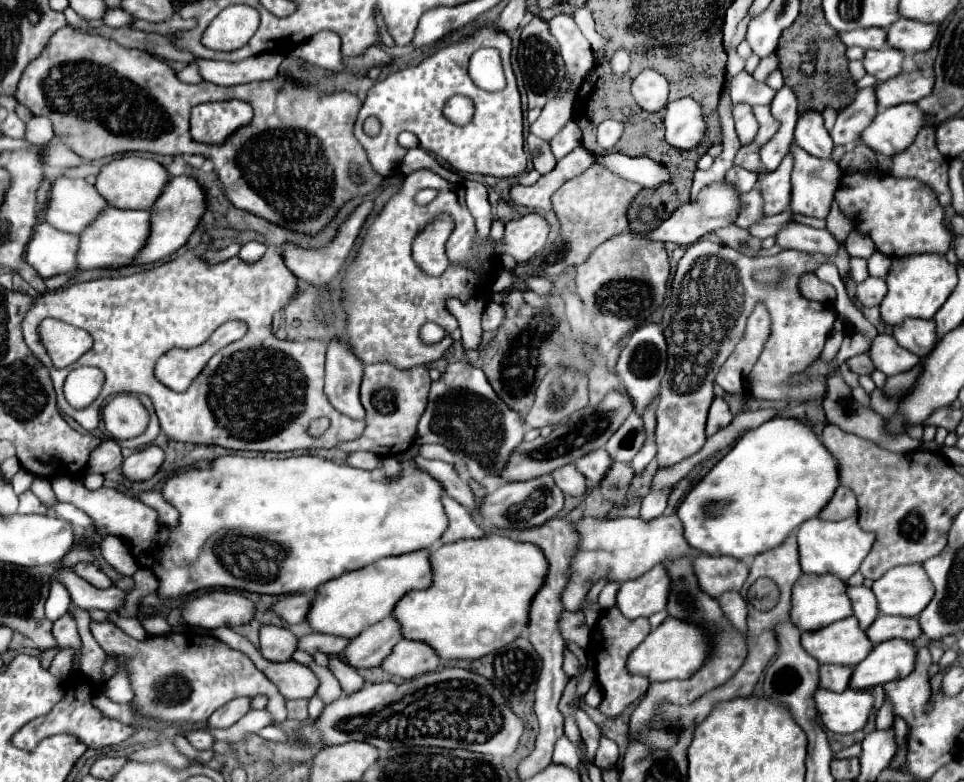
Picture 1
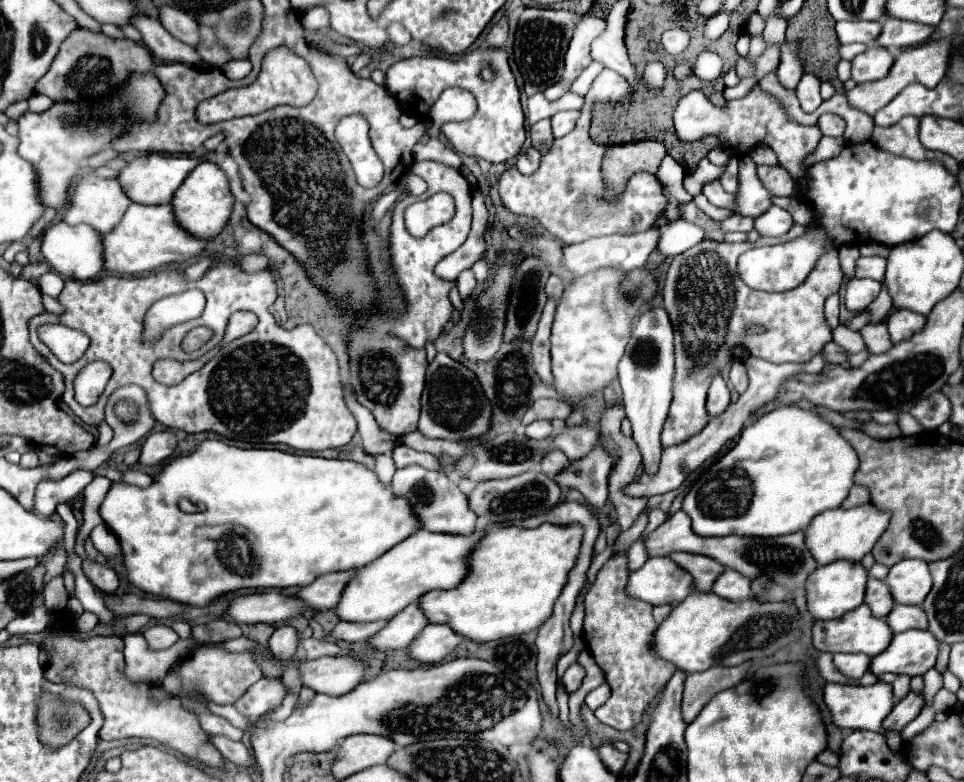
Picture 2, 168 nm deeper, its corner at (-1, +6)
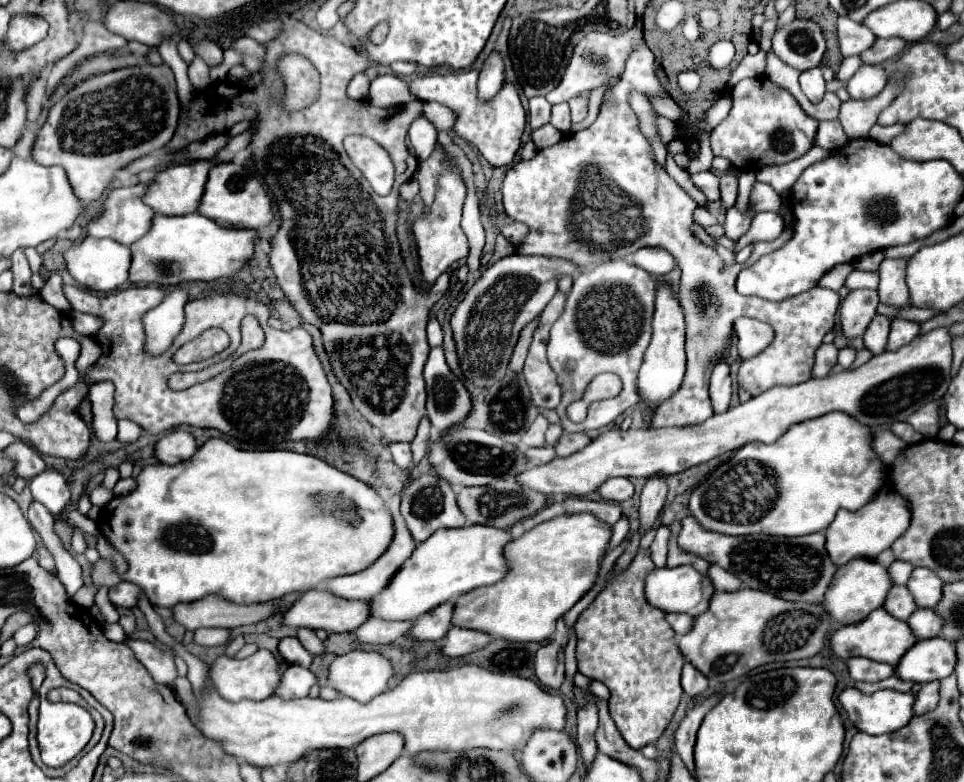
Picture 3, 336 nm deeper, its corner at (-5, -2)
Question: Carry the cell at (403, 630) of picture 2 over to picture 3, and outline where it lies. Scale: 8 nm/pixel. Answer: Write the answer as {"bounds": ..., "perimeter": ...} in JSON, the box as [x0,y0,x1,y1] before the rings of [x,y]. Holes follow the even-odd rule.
{"bounds":[409,604,453,640],"perimeter":[[[441,604],[439,608],[433,608],[427,612],[427,616],[419,616],[419,620],[413,622],[409,630],[409,638],[413,640],[441,640],[449,626],[451,626],[451,612],[453,604]]]}

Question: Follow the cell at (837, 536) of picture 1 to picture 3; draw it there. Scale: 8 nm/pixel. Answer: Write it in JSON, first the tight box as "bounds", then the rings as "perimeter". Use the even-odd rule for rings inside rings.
{"bounds":[825,492,911,566],"perimeter":[[[881,492],[875,500],[865,504],[863,508],[849,512],[839,510],[831,526],[825,530],[825,544],[835,566],[843,566],[853,558],[877,558],[883,550],[887,550],[909,526],[911,514],[905,500],[893,492]]]}

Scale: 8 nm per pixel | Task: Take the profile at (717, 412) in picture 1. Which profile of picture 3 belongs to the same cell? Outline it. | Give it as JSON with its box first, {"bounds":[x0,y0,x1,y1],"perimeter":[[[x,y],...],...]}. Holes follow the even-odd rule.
{"bounds":[709,362,731,414],"perimeter":[[[719,362],[711,374],[709,396],[711,396],[711,404],[713,404],[715,414],[723,414],[729,408],[731,378],[729,378],[729,366],[725,362]]]}

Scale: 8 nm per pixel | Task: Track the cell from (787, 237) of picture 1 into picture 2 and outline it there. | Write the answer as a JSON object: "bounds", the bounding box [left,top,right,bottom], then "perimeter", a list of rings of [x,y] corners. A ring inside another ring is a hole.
{"bounds":[755,206,793,236],"perimeter":[[[769,206],[767,212],[755,218],[755,230],[761,236],[781,236],[793,226],[793,218],[779,206]]]}

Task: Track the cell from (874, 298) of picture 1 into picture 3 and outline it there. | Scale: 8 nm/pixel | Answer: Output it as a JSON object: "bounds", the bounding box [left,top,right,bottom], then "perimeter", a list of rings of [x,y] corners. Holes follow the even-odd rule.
{"bounds":[841,290,877,338],"perimeter":[[[851,290],[841,304],[841,326],[847,338],[861,336],[877,314],[877,290]]]}

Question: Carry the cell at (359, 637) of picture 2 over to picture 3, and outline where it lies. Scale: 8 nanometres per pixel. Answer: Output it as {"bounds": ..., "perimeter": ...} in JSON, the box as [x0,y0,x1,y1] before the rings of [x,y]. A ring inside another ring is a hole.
{"bounds":[355,618,411,644],"perimeter":[[[379,618],[367,620],[367,624],[361,624],[355,630],[355,636],[359,642],[367,644],[391,644],[397,638],[405,636],[411,628],[411,622],[387,622]]]}

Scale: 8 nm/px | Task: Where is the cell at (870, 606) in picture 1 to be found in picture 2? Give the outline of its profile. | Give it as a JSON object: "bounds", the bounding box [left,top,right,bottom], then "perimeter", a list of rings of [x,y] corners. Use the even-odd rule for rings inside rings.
{"bounds":[865,578,895,618],"perimeter":[[[871,578],[867,582],[867,594],[865,594],[865,604],[869,604],[873,616],[885,618],[891,608],[895,606],[895,600],[891,598],[891,590],[887,588],[887,584],[883,580],[875,580]]]}

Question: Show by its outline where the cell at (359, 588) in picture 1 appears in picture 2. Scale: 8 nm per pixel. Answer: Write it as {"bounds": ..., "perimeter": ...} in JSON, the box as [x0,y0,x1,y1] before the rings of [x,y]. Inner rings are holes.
{"bounds":[335,532,485,622],"perimeter":[[[413,532],[409,538],[387,550],[381,558],[359,570],[359,580],[353,580],[343,592],[339,608],[335,608],[341,620],[371,622],[389,620],[411,602],[417,602],[431,590],[449,590],[459,586],[467,576],[471,550],[479,544],[485,532],[473,532],[469,536],[447,536],[439,532]]]}

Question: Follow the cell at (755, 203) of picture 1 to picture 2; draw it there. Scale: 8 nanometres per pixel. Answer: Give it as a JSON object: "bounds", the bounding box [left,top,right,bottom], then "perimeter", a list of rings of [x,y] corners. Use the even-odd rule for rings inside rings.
{"bounds":[703,180,735,210],"perimeter":[[[711,180],[711,182],[707,182],[705,186],[703,186],[703,194],[707,196],[707,200],[711,202],[711,204],[715,204],[715,206],[721,206],[721,208],[729,208],[729,210],[733,210],[735,206],[735,196],[733,194],[727,194],[725,190],[723,190],[723,186],[719,184],[719,180]]]}

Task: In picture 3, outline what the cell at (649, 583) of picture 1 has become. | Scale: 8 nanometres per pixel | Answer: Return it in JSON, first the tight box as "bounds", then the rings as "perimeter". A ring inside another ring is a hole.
{"bounds":[645,566,713,616],"perimeter":[[[677,566],[677,568],[655,568],[647,574],[645,580],[645,596],[647,602],[663,612],[687,612],[689,616],[697,616],[705,612],[709,606],[709,598],[713,596],[713,584],[709,576],[701,576],[693,566]]]}

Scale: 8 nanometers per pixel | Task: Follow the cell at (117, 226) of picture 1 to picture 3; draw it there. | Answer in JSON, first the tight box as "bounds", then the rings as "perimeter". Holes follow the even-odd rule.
{"bounds":[131,214,255,286],"perimeter":[[[187,214],[187,216],[161,216],[151,220],[151,232],[131,244],[131,282],[155,282],[159,286],[177,286],[189,280],[217,280],[231,276],[243,268],[253,256],[255,230],[229,230],[217,226],[213,220]]]}

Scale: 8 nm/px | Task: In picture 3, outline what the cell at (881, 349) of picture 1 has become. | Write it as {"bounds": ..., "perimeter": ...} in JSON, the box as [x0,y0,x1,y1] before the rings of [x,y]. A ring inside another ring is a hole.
{"bounds":[863,314,891,354],"perimeter":[[[877,314],[871,324],[867,326],[865,334],[863,334],[863,342],[865,342],[865,348],[871,350],[873,354],[883,354],[885,352],[885,346],[887,346],[887,338],[889,338],[889,324],[891,320]]]}

